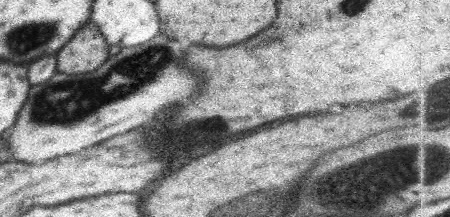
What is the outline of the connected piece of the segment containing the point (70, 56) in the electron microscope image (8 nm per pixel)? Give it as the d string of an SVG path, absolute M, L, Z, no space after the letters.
M93 22L83 24L56 53L56 72L76 75L99 68L111 48Z

